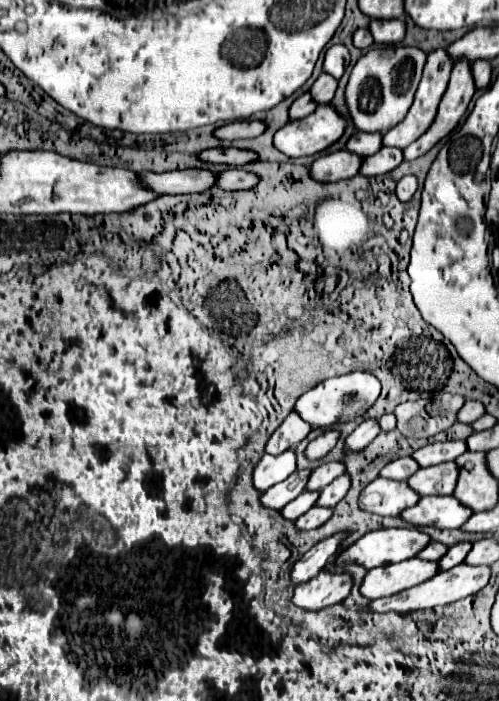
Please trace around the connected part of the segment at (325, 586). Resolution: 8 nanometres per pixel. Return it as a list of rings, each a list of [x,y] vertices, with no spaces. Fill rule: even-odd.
[[[322,570],[316,578],[294,588],[292,604],[308,612],[318,612],[342,602],[348,596],[350,588],[352,578],[348,574],[332,574]]]

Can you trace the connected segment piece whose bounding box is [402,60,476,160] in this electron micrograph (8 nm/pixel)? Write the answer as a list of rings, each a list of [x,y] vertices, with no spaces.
[[[458,60],[450,74],[450,84],[442,96],[442,102],[438,106],[438,114],[432,122],[432,126],[412,144],[406,146],[404,160],[416,160],[424,156],[438,140],[442,140],[446,134],[454,130],[454,126],[460,122],[460,118],[466,114],[468,104],[474,96],[476,88],[470,74],[470,64],[466,60]]]

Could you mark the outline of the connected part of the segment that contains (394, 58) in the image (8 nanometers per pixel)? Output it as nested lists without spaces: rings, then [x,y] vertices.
[[[376,46],[368,50],[352,68],[350,80],[346,84],[344,100],[348,106],[348,116],[356,130],[362,132],[388,132],[394,128],[410,110],[416,88],[422,78],[422,68],[426,54],[420,48],[396,48],[396,46]]]

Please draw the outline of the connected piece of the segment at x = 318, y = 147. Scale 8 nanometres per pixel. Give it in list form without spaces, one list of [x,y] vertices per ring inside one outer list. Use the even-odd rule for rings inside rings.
[[[320,104],[310,116],[284,124],[274,134],[274,146],[290,156],[312,156],[334,144],[346,128],[346,120],[328,104]]]

